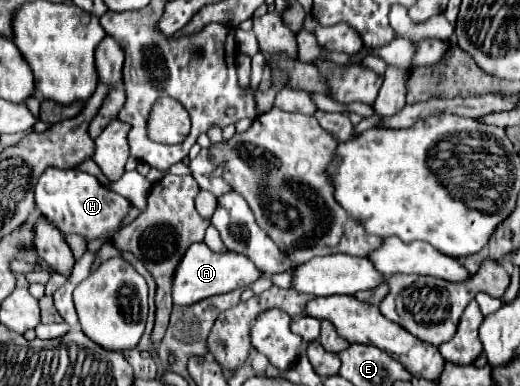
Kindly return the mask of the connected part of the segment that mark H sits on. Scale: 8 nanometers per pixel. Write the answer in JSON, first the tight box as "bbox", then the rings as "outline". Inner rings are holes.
{"bbox":[34,167,130,241],"outline":[[[46,167],[34,187],[36,209],[42,217],[52,223],[62,235],[84,235],[86,241],[104,239],[112,241],[114,233],[122,229],[124,219],[130,211],[130,201],[122,195],[106,189],[94,175],[80,169],[58,169]]]}

